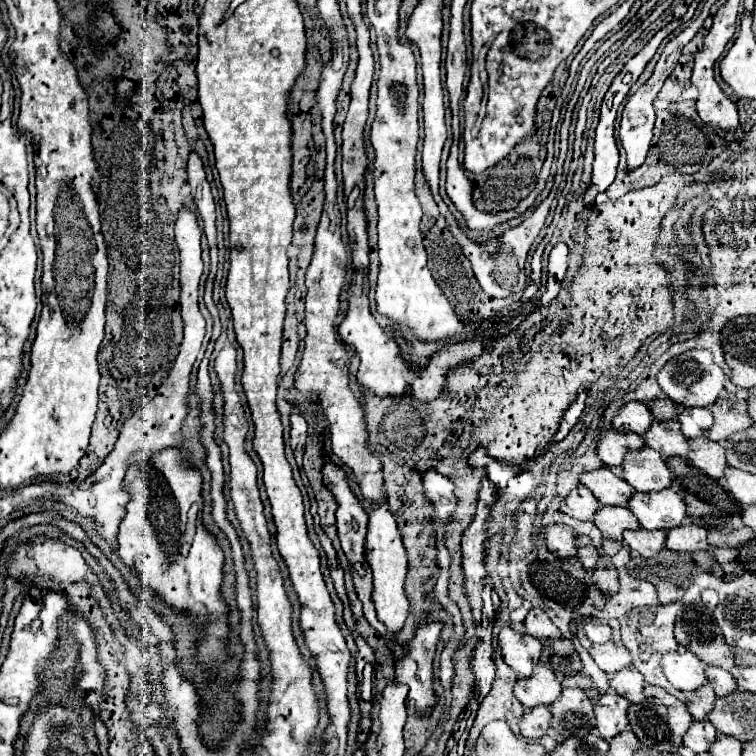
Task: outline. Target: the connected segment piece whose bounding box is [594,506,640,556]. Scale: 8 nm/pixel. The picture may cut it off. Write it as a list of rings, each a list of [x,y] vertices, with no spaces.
[[[602,506],[594,516],[594,524],[602,532],[602,550],[606,556],[614,556],[622,548],[622,532],[638,530],[636,518],[628,508],[622,506]]]

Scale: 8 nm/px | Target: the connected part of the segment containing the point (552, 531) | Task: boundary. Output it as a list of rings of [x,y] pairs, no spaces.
[[[564,524],[544,526],[544,544],[554,556],[560,556],[560,558],[576,556],[576,536],[570,526],[564,526]]]

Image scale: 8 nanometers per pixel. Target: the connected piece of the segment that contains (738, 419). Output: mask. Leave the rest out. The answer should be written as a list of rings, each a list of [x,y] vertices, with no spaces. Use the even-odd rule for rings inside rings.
[[[722,394],[710,406],[710,412],[714,414],[714,424],[708,430],[708,438],[720,442],[732,436],[732,432],[746,430],[752,424],[752,418],[748,416],[746,408],[748,408],[746,400],[738,398],[736,394]]]

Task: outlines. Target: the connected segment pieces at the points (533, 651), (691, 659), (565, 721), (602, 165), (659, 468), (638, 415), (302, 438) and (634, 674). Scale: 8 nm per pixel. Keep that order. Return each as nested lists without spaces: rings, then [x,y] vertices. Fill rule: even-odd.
[[[502,626],[498,632],[498,644],[502,650],[502,660],[518,676],[532,674],[532,668],[538,664],[542,654],[542,644],[536,638],[524,632],[514,632],[510,626]]]
[[[668,652],[660,660],[660,668],[676,690],[696,690],[708,682],[704,664],[692,652]]]
[[[564,688],[564,692],[548,706],[552,720],[550,728],[564,738],[568,736],[588,736],[594,728],[592,702],[580,688]]]
[[[606,102],[602,104],[600,122],[596,128],[594,138],[594,164],[592,164],[592,184],[584,194],[584,204],[588,208],[594,206],[594,198],[598,192],[604,192],[616,178],[618,166],[618,148],[614,140],[614,118],[616,108],[608,108]]]
[[[644,446],[640,450],[628,452],[622,462],[622,478],[636,492],[652,492],[670,486],[672,476],[658,452]]]
[[[626,402],[620,406],[618,414],[612,418],[612,426],[618,432],[634,432],[644,434],[648,430],[648,424],[652,422],[652,414],[646,404],[642,402]]]
[[[292,414],[290,416],[290,422],[292,422],[292,436],[290,436],[290,442],[292,444],[306,444],[306,420],[300,416],[300,414]]]
[[[632,666],[622,668],[620,672],[614,672],[610,676],[608,684],[610,684],[612,690],[616,690],[628,702],[640,702],[640,700],[644,700],[644,694],[642,694],[644,676],[636,668],[632,668]]]

